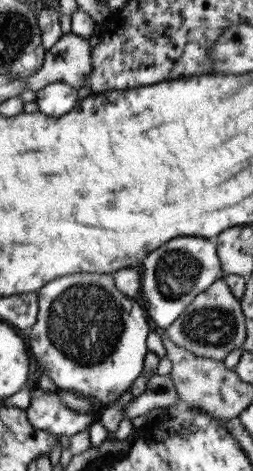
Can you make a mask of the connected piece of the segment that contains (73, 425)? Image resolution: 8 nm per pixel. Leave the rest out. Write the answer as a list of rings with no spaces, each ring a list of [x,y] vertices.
[[[59,389],[55,392],[34,392],[26,413],[29,422],[37,430],[71,437],[77,432],[89,430],[98,420],[95,414],[81,414],[67,408],[60,401]]]

